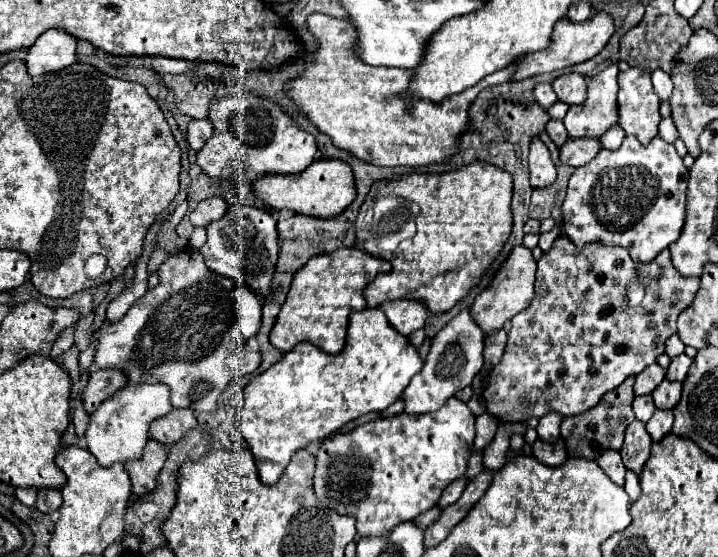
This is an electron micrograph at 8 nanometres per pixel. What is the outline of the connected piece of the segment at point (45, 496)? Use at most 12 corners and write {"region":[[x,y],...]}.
{"region":[[39,490],[35,508],[53,514],[61,508],[59,490]]}

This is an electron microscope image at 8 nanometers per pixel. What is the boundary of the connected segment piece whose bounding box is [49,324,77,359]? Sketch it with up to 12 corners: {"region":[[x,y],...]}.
{"region":[[77,325],[66,328],[55,341],[50,357],[58,359],[74,344]]}

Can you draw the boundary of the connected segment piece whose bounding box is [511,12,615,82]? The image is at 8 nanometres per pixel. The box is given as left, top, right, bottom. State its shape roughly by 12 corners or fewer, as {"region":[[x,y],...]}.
{"region":[[607,14],[561,18],[549,48],[521,56],[511,82],[599,54],[615,32]]}

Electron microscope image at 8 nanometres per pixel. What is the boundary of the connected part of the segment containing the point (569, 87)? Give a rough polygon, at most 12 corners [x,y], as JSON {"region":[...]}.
{"region":[[565,74],[553,82],[561,102],[583,104],[587,80]]}

